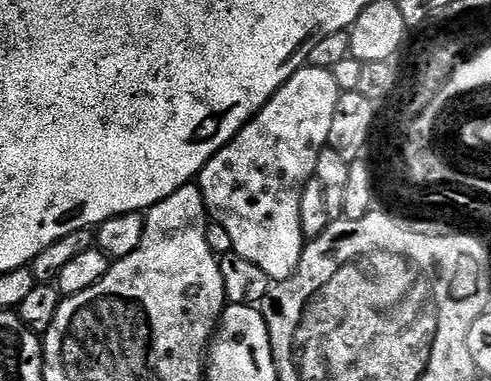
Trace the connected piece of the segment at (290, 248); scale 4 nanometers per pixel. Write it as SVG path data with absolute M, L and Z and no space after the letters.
M312 68L291 71L277 94L240 129L237 136L224 145L196 177L198 188L206 203L209 219L228 230L233 252L258 266L272 282L287 280L302 257L304 237L300 222L301 195L305 184L314 179L316 158L330 143L332 117L336 114L339 90L333 71Z

